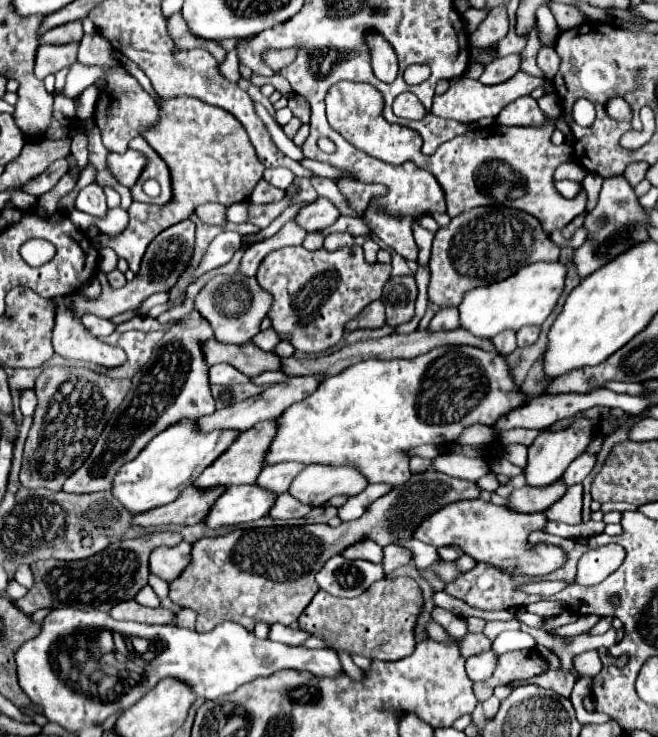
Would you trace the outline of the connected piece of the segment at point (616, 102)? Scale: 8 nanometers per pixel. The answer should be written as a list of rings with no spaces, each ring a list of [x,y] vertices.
[[[611,99],[609,103],[607,103],[607,111],[609,111],[609,115],[613,115],[613,117],[617,117],[617,119],[625,119],[627,115],[631,115],[631,109],[629,109],[629,105],[627,105],[627,101],[623,101],[623,99]]]

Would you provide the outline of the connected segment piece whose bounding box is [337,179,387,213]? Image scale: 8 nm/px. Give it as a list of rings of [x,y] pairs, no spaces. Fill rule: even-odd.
[[[347,179],[338,180],[337,186],[350,207],[360,213],[366,210],[373,196],[383,196],[387,192],[381,184],[365,184]]]

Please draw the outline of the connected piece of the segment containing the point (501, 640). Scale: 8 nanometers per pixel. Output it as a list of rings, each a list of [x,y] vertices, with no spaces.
[[[505,631],[493,641],[493,649],[501,655],[505,651],[515,651],[515,649],[531,649],[535,647],[535,639],[525,633],[525,631]]]

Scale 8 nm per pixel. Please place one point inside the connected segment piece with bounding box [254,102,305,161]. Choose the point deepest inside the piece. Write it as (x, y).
(284, 144)

